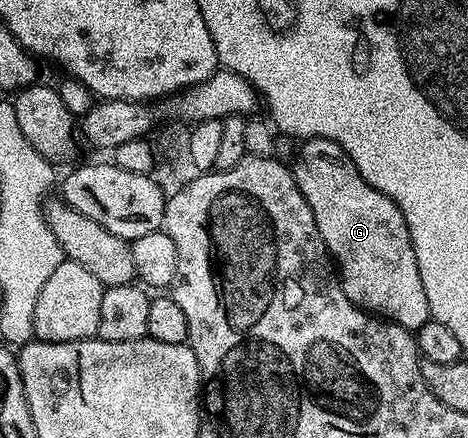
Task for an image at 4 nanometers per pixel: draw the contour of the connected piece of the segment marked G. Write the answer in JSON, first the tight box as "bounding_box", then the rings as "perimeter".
{"bounding_box":[293,139,431,333],"perimeter":[[[328,139],[306,140],[294,157],[293,170],[297,189],[301,189],[301,197],[305,197],[309,209],[313,209],[317,233],[321,233],[341,276],[345,297],[370,314],[399,323],[406,331],[418,333],[421,325],[425,325],[431,318],[431,310],[429,297],[425,297],[425,285],[421,285],[421,273],[417,269],[411,234],[399,206],[385,197],[385,193],[373,189],[373,185],[369,185],[369,181],[357,173],[357,165],[353,165],[345,149]]]}

